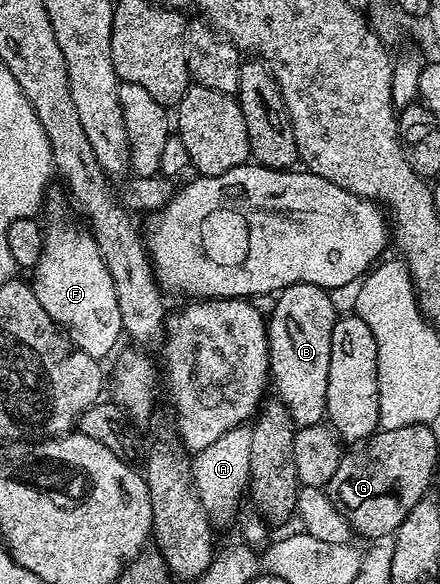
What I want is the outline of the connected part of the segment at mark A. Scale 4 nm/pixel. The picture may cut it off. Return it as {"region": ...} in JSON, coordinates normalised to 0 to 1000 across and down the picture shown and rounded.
{"region":[[[548,731],[514,738],[505,752],[486,752],[477,765],[452,771],[436,789],[436,822],[445,825],[445,842],[484,894],[518,892],[539,884],[545,849],[557,849],[568,830],[568,759],[570,733]]]}

